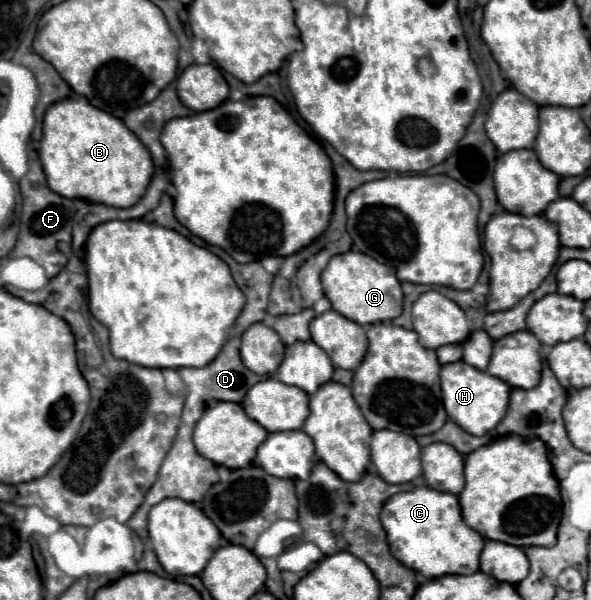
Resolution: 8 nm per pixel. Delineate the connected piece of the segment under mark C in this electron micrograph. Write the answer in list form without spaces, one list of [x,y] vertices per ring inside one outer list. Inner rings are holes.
[[[428,486],[398,492],[386,500],[380,512],[380,522],[386,530],[392,556],[406,568],[422,572],[428,580],[446,574],[474,574],[480,568],[478,558],[484,548],[484,538],[464,524],[458,496],[450,492],[436,492]]]

